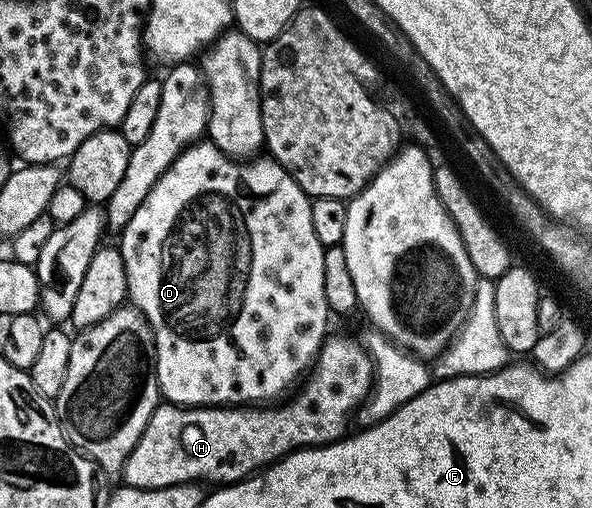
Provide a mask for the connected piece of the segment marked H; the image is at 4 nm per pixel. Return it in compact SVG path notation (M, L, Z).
M334 335L324 339L305 382L298 388L299 396L288 398L282 405L181 407L160 402L125 461L122 482L137 489L161 489L192 481L203 485L239 483L290 451L324 447L344 438L349 431L347 423L349 427L349 420L371 394L375 366L358 338Z

